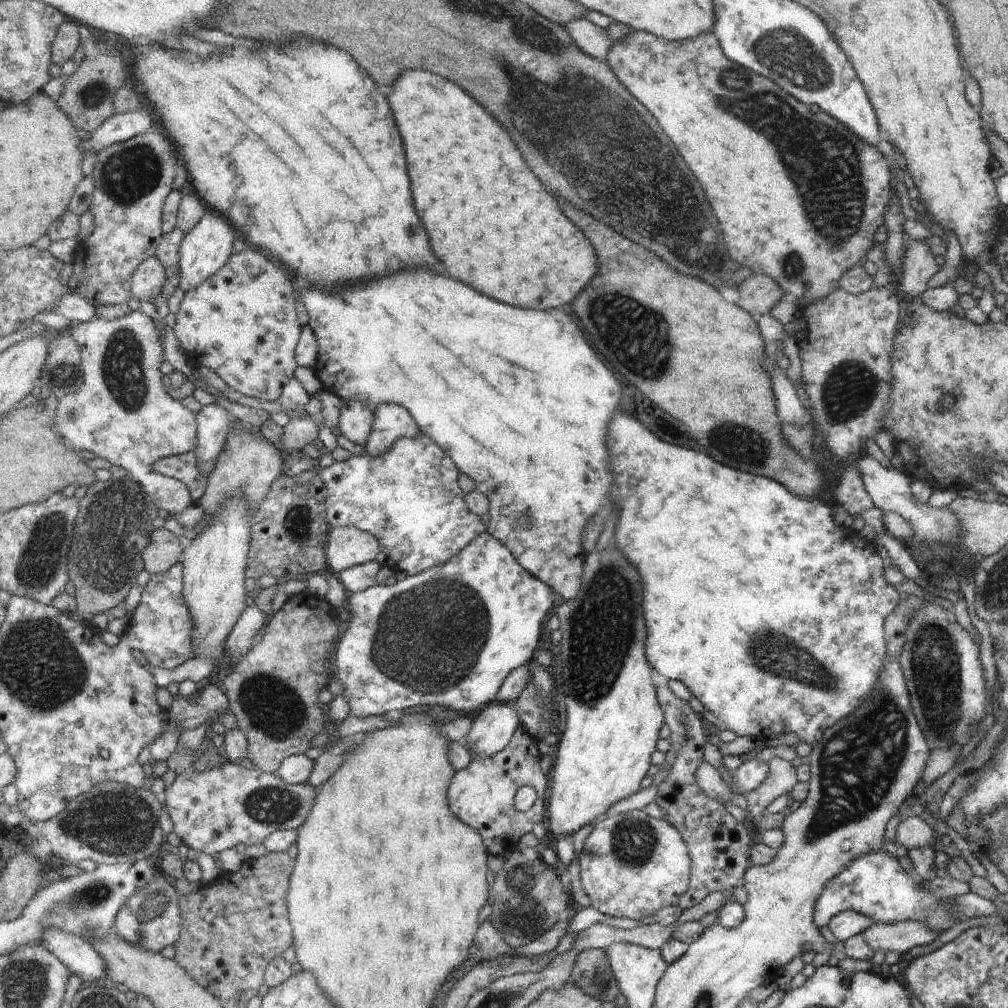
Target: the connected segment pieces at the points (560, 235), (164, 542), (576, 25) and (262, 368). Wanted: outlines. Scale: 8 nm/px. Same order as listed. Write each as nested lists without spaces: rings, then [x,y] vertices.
[[[431,70],[406,72],[390,94],[404,140],[408,140],[408,160],[412,160],[412,180],[416,184],[416,204],[426,220],[432,248],[448,266],[452,276],[476,284],[480,292],[518,308],[566,307],[596,278],[600,258],[592,240],[566,216],[564,204],[536,176],[512,134],[462,86]]]
[[[165,528],[156,529],[152,544],[144,554],[147,571],[156,576],[170,572],[171,568],[178,566],[185,556],[185,547],[182,538]]]
[[[582,17],[568,22],[565,27],[572,40],[575,40],[584,52],[600,60],[608,60],[615,40],[608,34],[607,28],[596,26],[594,22]]]
[[[257,248],[233,254],[230,262],[216,276],[204,282],[200,288],[185,293],[176,315],[175,334],[186,352],[191,365],[202,365],[214,370],[232,389],[258,398],[261,402],[278,402],[284,387],[294,380],[298,370],[297,349],[303,326],[298,316],[298,294],[294,274],[290,268],[267,252]]]

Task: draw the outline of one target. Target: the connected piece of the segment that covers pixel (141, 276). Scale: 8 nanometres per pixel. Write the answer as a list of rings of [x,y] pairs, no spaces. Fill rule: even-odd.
[[[160,257],[146,260],[133,280],[133,294],[141,302],[154,303],[156,298],[164,294],[168,282],[167,265]]]

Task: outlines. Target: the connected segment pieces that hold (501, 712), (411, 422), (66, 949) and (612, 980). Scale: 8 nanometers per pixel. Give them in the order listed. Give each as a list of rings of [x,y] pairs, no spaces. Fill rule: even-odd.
[[[497,700],[485,707],[479,714],[473,717],[473,726],[463,742],[476,756],[496,756],[513,744],[513,740],[518,732],[521,732],[522,718],[518,712],[517,703],[498,702]]]
[[[381,404],[377,410],[375,430],[366,450],[372,456],[384,456],[404,437],[418,440],[418,436],[424,435],[408,408],[399,404]]]
[[[48,928],[44,932],[44,943],[68,968],[72,969],[83,981],[90,982],[110,976],[108,962],[104,954],[91,941],[76,934],[64,932],[60,928]]]
[[[593,948],[580,954],[573,970],[572,983],[602,1002],[616,1004],[616,998],[623,994],[606,949]]]

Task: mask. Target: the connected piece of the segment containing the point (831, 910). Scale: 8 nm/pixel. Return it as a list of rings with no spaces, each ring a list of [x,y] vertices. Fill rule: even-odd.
[[[885,850],[862,854],[850,862],[836,878],[832,878],[814,905],[814,926],[828,926],[830,919],[840,912],[852,910],[864,914],[876,924],[896,924],[904,920],[918,920],[928,926],[934,934],[950,930],[952,922],[952,900],[936,898],[930,894],[917,874],[908,874]]]

